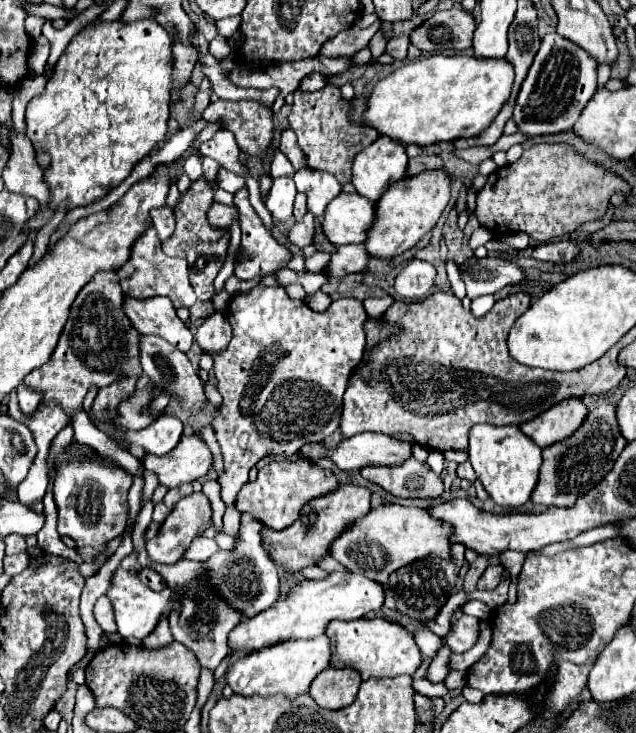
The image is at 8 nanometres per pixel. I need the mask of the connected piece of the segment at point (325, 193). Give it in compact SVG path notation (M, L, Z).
M301 168L295 172L293 180L297 190L307 194L307 208L315 218L321 218L329 200L341 192L341 184L335 180L335 176L323 170Z

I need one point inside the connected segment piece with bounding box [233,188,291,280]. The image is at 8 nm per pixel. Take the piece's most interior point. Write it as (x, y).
(261, 254)

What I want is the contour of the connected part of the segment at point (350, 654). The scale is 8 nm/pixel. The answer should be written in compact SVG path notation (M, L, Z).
M357 618L349 622L333 620L325 628L325 636L331 640L331 666L359 670L363 680L393 678L399 674L413 676L421 664L421 652L413 640L413 634L407 628L383 618Z

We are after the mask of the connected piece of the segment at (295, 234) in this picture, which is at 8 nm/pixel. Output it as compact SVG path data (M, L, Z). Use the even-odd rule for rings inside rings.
M307 212L307 214L303 216L303 220L291 224L291 228L287 230L287 238L289 238L291 244L303 248L303 246L311 244L311 240L313 240L313 230L315 230L315 218Z

